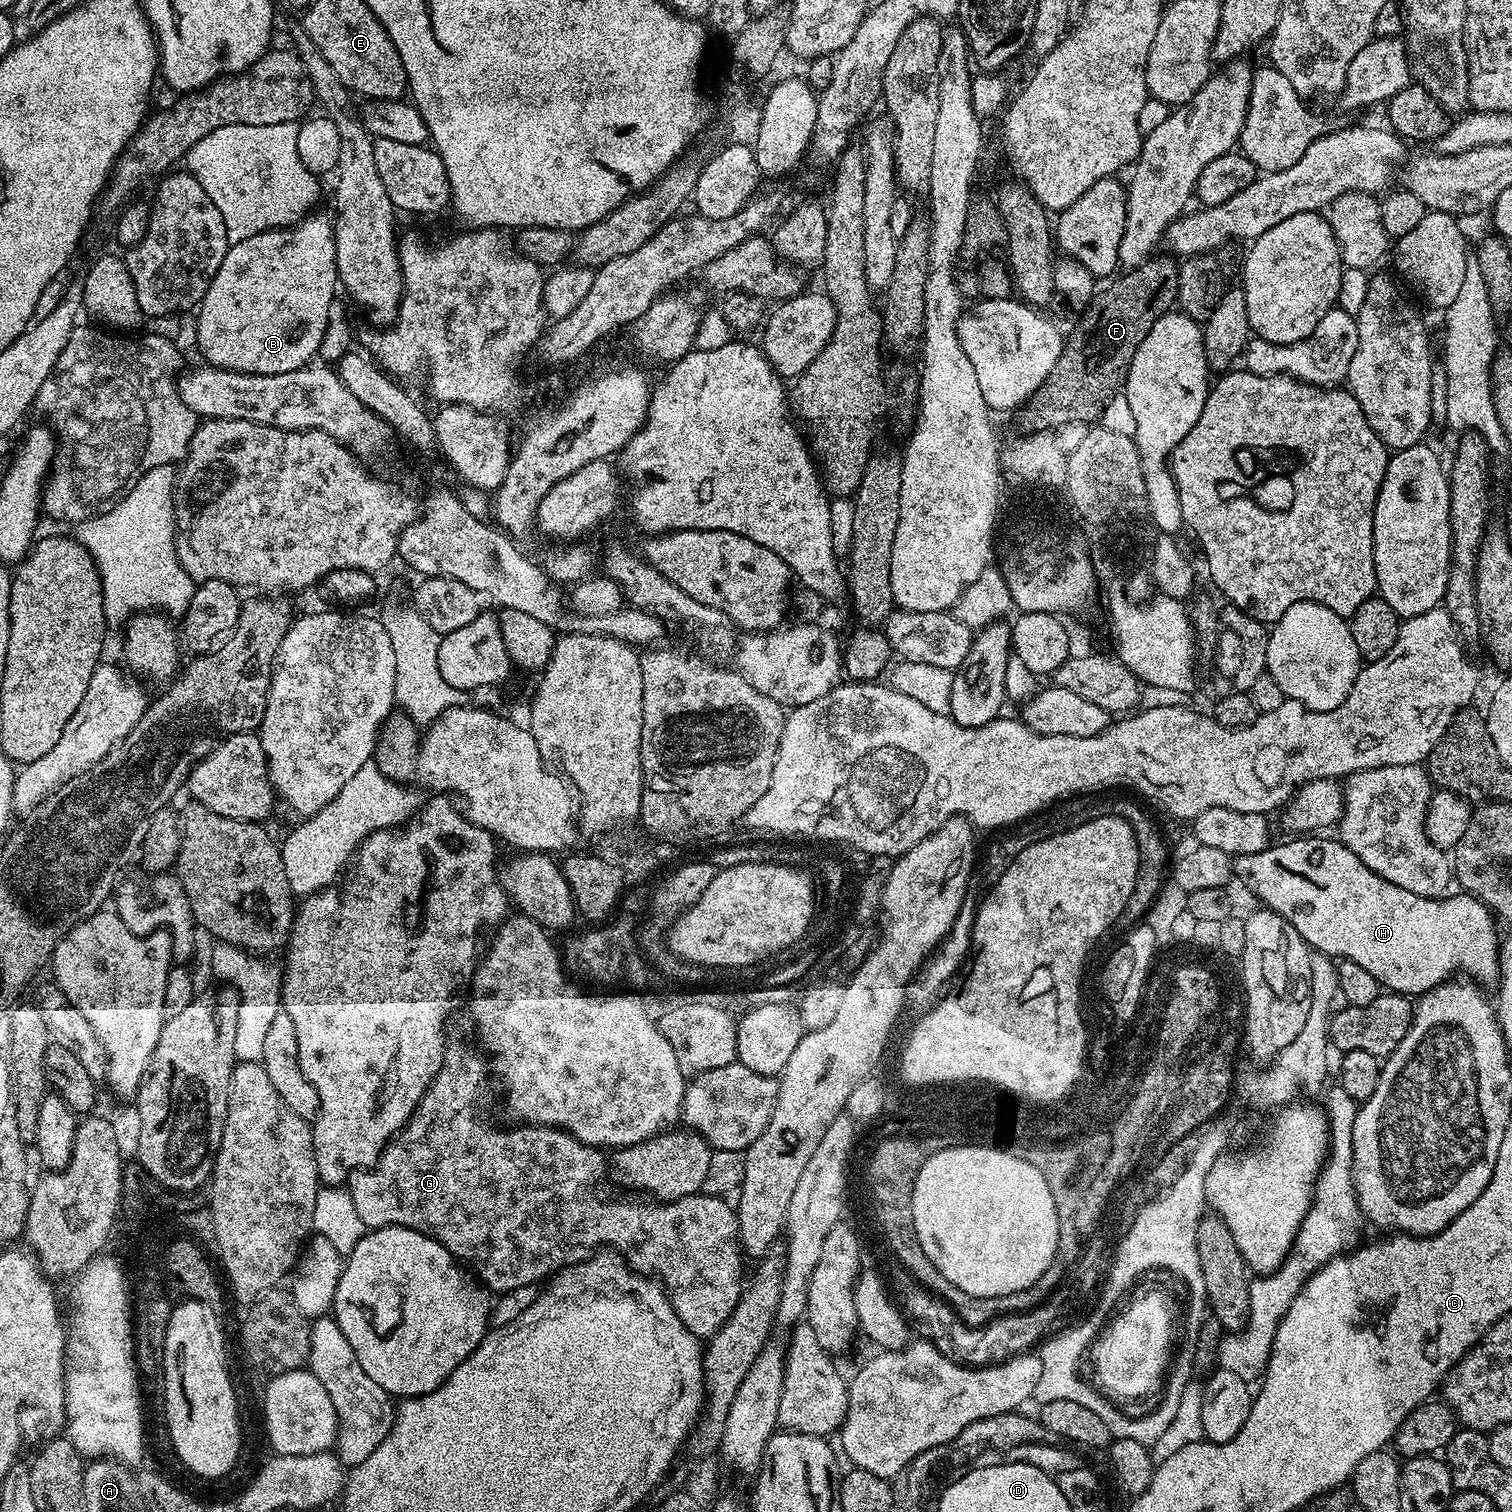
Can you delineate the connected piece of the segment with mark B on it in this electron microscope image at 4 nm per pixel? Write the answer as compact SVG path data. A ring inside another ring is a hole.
M309 214L303 220L299 220L291 228L275 228L262 234L254 234L242 242L231 245L222 258L222 266L218 266L218 274L210 282L206 294L200 299L195 309L196 315L196 344L200 352L205 356L207 363L213 368L225 368L235 372L249 372L250 374L286 374L286 370L298 370L313 363L314 357L319 353L324 335L328 329L328 315L330 306L337 299L338 277L336 275L336 229L331 215L316 216Z

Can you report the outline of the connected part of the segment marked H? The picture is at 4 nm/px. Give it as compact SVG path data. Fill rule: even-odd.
M1304 834L1299 838L1288 838L1288 841L1285 844L1276 844L1273 843L1271 846L1262 849L1260 853L1254 853L1252 856L1250 854L1242 854L1239 856L1238 860L1240 864L1246 864L1246 870L1241 874L1240 880L1245 884L1246 887L1249 888L1250 891L1253 892L1254 895L1257 896L1258 899L1261 900L1259 902L1265 909L1272 909L1272 911L1276 912L1278 915L1281 915L1282 918L1289 921L1289 923L1293 924L1297 930L1298 934L1302 936L1308 946L1315 950L1317 953L1324 953L1328 957L1331 958L1339 958L1340 960L1349 960L1350 962L1358 962L1358 966L1363 966L1369 974L1374 974L1374 978L1377 980L1381 986L1383 986L1387 991L1390 992L1398 992L1402 996L1407 996L1409 998L1419 998L1424 995L1424 993L1428 992L1431 988L1437 988L1440 984L1451 981L1453 979L1452 976L1455 972L1465 972L1465 977L1471 978L1473 981L1479 982L1481 985L1488 984L1497 979L1500 975L1500 941L1501 937L1499 935L1496 936L1496 924L1497 921L1494 919L1493 913L1490 909L1481 901L1480 899L1476 899L1475 896L1469 894L1459 894L1460 896L1452 896L1453 894L1445 895L1443 898L1437 898L1431 900L1430 898L1422 898L1418 894L1410 894L1410 890L1402 890L1402 886L1394 886L1394 882L1386 882L1382 879L1378 874L1374 874L1374 870L1370 870L1363 862L1358 858L1358 854L1354 854L1350 849L1347 848L1345 844L1341 844L1339 839L1332 838L1332 840L1327 840L1327 835L1324 834Z

